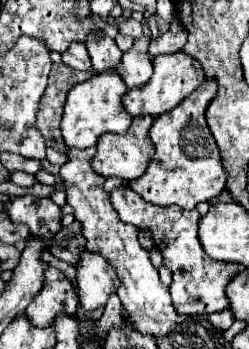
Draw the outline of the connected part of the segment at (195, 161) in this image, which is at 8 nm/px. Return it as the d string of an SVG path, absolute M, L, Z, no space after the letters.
M208 79L192 95L188 95L176 109L154 119L154 125L150 127L150 139L156 147L154 159L150 161L148 171L140 179L128 183L128 187L148 203L160 207L178 205L182 209L194 209L200 201L210 201L224 191L226 169L222 167L216 141L204 117L206 107L214 99L216 91L218 91L216 81Z

